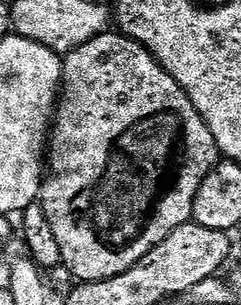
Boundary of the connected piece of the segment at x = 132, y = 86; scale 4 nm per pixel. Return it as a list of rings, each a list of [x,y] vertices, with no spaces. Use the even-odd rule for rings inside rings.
[[[105,33],[86,41],[86,45],[78,45],[70,54],[62,59],[62,86],[58,92],[59,102],[64,107],[64,135],[53,134],[50,139],[50,150],[46,155],[46,174],[40,185],[39,202],[44,204],[46,218],[50,220],[51,227],[54,228],[54,238],[62,249],[62,267],[80,283],[93,283],[102,281],[110,277],[118,277],[118,273],[126,273],[154,245],[158,245],[174,229],[178,229],[180,223],[189,222],[190,209],[194,205],[194,197],[198,193],[198,185],[215,169],[218,162],[218,152],[216,142],[198,109],[186,97],[182,85],[158,65],[158,61],[140,43],[135,43],[133,39],[127,39],[125,35],[119,33]],[[116,183],[124,183],[125,191],[119,191]]]

